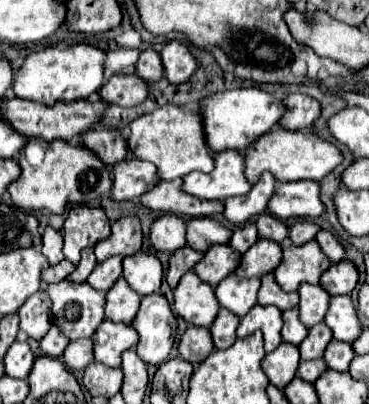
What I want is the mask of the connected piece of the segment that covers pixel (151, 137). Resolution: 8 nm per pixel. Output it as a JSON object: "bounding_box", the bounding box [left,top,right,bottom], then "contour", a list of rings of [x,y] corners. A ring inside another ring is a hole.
{"bounding_box":[127,105,215,181],"contour":[[[163,105],[147,115],[141,115],[129,125],[127,143],[137,159],[157,165],[157,175],[163,181],[185,177],[191,171],[211,173],[215,169],[213,153],[205,143],[205,129],[199,107],[187,111],[181,105]]]}

